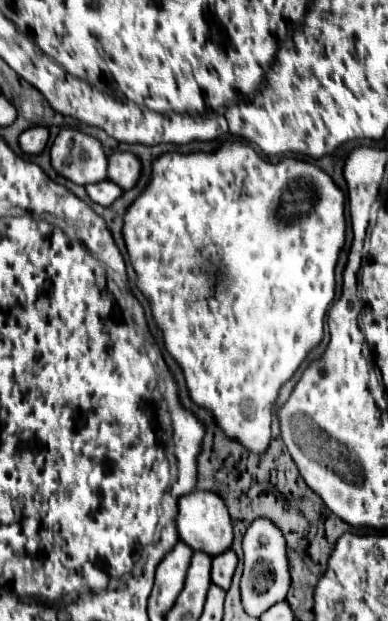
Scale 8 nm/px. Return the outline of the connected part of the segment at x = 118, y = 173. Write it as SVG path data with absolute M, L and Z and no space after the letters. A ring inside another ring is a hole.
M112 153L108 157L108 179L120 185L124 191L132 189L140 179L142 163L134 153Z

